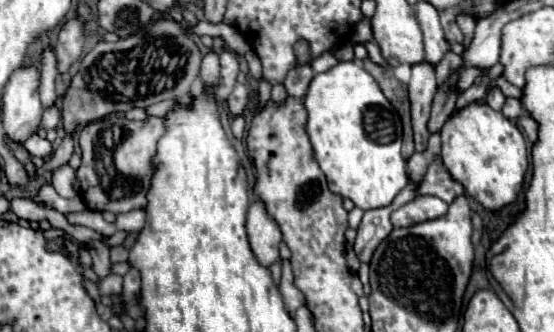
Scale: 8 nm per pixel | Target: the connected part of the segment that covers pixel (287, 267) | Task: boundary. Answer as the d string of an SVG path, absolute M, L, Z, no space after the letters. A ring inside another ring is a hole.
M283 260L283 276L281 276L281 282L283 282L283 298L285 298L285 304L287 304L287 308L291 308L291 314L295 314L295 310L305 304L305 296L293 284L291 264L287 260Z

